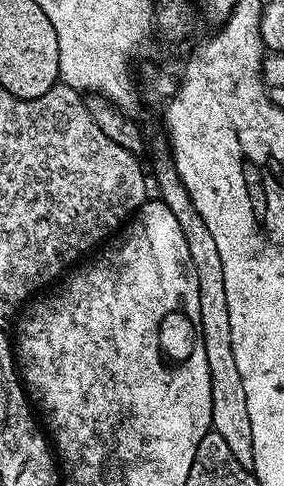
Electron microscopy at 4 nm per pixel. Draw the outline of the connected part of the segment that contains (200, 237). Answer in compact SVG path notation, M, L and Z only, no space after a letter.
M172 167L161 169L157 173L157 185L161 188L159 199L175 211L175 220L183 230L183 239L187 239L187 251L191 251L191 263L195 263L195 275L199 275L199 323L203 327L203 351L207 351L207 371L211 371L211 423L212 432L226 440L231 455L235 456L243 467L252 468L254 463L254 439L251 430L251 415L247 411L247 395L243 392L243 379L239 376L239 366L235 363L235 350L231 348L231 315L227 311L227 286L223 280L223 259L219 259L219 247L203 223L203 215L195 211L189 198L187 187L182 183L179 171Z

